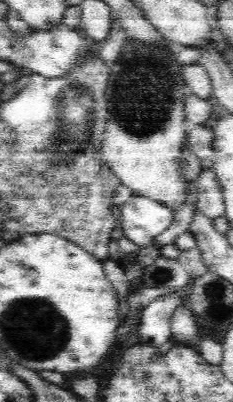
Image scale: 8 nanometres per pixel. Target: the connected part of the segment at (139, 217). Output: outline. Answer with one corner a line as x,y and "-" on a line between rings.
132,195
120,210
123,236
140,248
151,247
153,238
164,232
177,216
174,208
144,195

